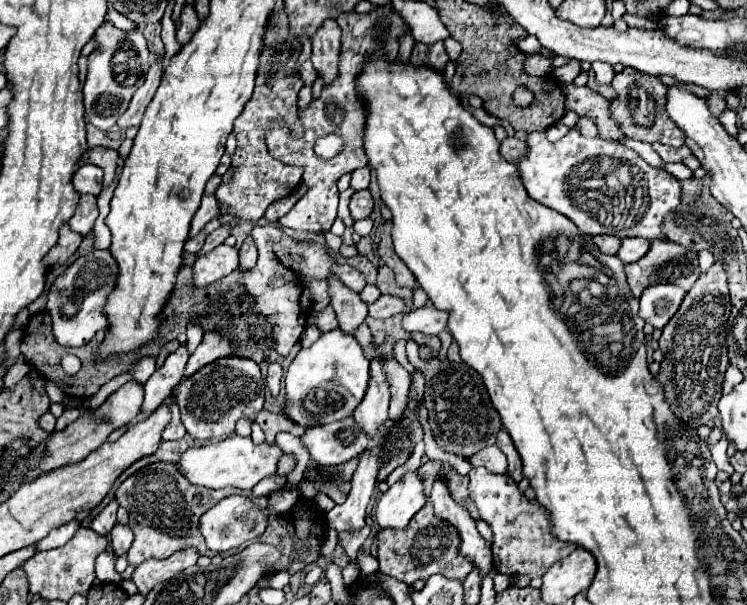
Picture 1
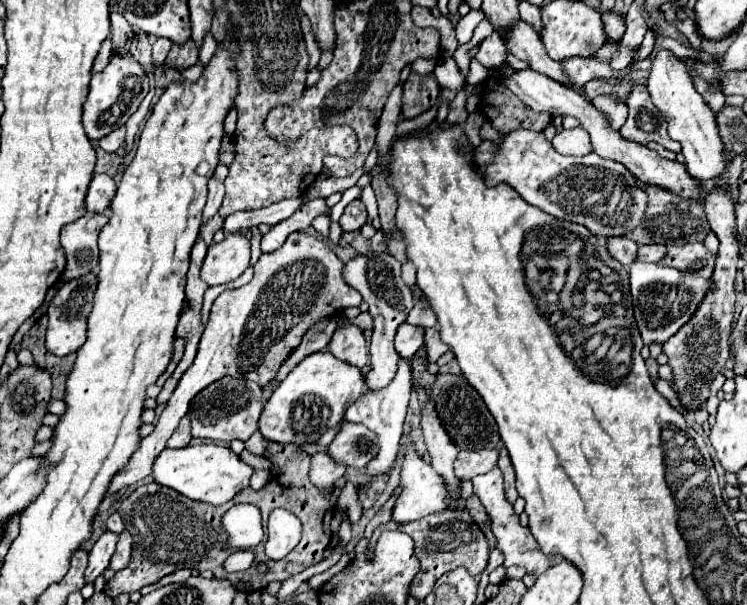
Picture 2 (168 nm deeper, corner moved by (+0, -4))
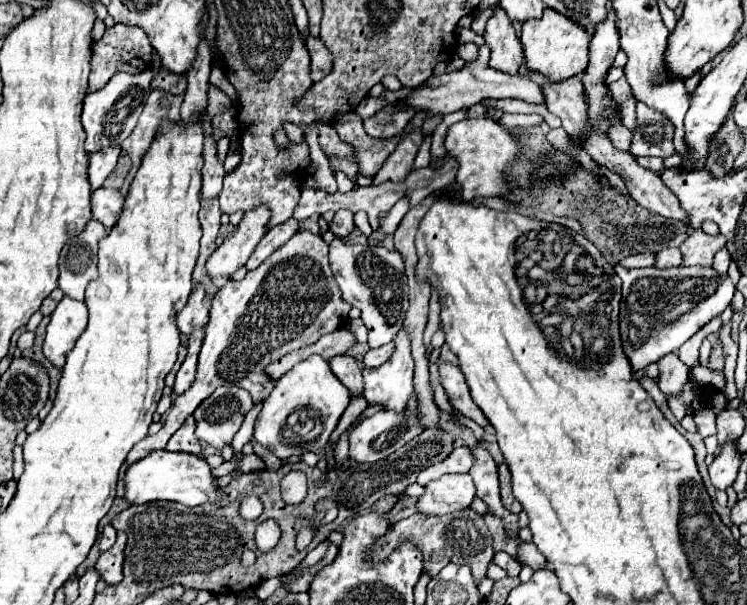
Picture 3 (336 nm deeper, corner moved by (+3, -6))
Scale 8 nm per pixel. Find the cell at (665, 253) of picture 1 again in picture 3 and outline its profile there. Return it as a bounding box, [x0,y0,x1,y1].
[681,230,725,266]

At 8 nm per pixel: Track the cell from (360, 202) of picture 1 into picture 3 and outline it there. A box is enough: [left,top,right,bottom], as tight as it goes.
[329,210,355,238]

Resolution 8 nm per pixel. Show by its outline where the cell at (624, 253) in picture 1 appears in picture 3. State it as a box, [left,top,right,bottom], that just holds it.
[657,248,683,268]

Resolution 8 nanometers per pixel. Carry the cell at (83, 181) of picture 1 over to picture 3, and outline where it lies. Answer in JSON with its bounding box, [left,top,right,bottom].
[91,188,125,230]

